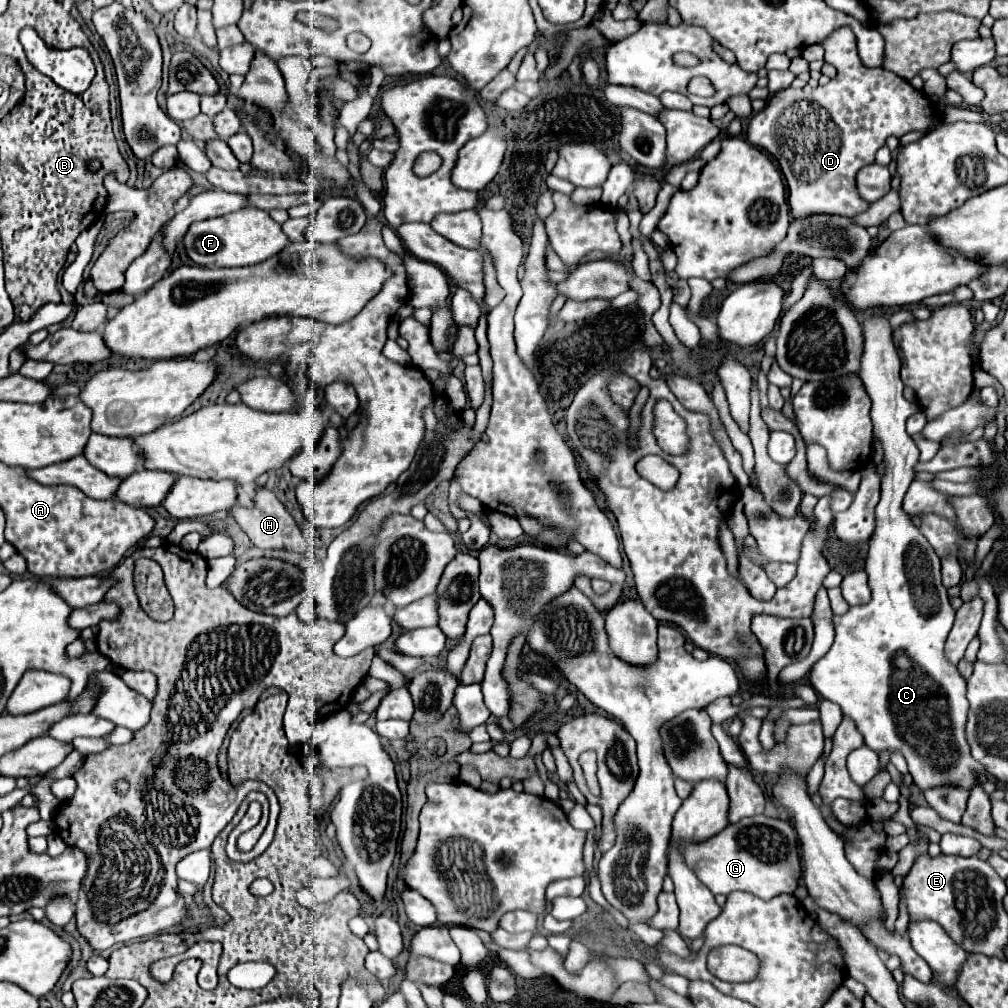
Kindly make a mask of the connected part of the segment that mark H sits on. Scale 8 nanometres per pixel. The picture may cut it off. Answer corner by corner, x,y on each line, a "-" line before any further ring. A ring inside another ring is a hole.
255,486
253,502
255,502
253,508
243,508
243,506
235,504
229,510
229,514
247,532
247,536
251,538
251,542
255,546
259,546
259,548
293,548
295,552
309,552
309,544
303,538
301,530
297,528
295,520
285,510
285,506
281,506
281,502
275,498
275,494
271,490
267,490
265,486

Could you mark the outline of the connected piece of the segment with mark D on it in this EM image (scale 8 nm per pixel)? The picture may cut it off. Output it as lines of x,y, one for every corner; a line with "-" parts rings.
849,26
833,30
819,44
825,51
825,61
837,68
837,78
833,78
831,84
817,88
787,88
777,92
773,98
767,100
765,110
751,118
747,130
747,140
757,148
767,150
779,162
779,168
789,186
789,208
793,220
803,220
815,214
851,218
857,212
863,212
869,204
857,194
855,174
863,166
875,162
875,152
885,146
885,140
889,136
901,138
913,130
927,134
939,124
937,106
921,90
913,88
907,80
885,68
867,68
865,64
861,64
857,56
855,36

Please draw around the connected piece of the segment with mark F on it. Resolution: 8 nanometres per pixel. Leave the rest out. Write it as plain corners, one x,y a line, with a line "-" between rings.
241,208
237,212
231,212
219,218
193,222
183,238
183,244
185,244
187,256
199,266
231,268
231,266
253,266
269,260
285,246
289,246
289,238
281,230
281,224
277,224
269,216
269,212
257,210
257,208

